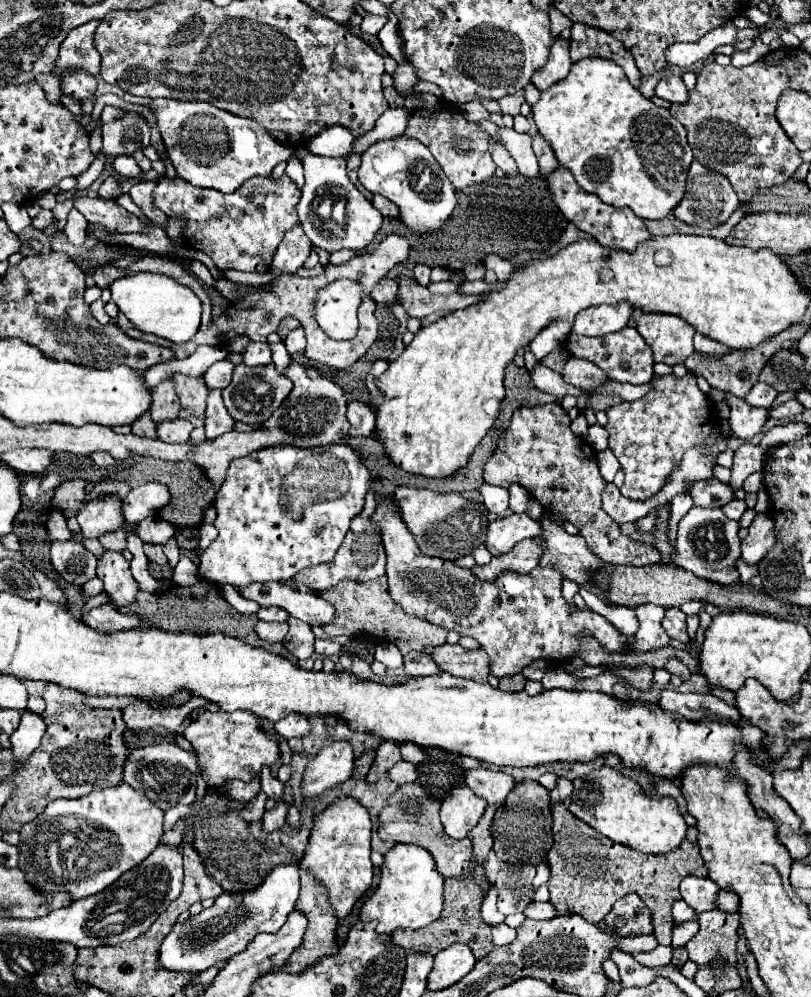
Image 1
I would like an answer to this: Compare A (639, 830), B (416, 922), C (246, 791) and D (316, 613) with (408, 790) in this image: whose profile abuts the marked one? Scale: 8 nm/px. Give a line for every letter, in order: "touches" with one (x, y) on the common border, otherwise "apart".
A: apart
B: touches (424, 850)
C: apart
D: apart

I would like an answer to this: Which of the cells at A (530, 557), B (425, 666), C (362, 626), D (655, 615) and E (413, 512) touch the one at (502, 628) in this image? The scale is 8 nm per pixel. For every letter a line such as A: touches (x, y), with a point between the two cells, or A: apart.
A: touches (502, 572)
B: apart
C: touches (408, 613)
D: touches (634, 643)
E: touches (415, 539)

